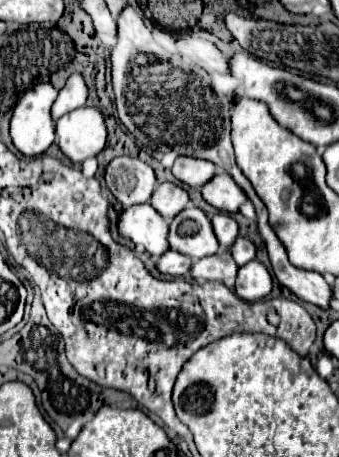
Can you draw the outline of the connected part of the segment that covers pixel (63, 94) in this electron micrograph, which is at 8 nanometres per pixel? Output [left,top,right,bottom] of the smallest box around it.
[51,74,87,120]

